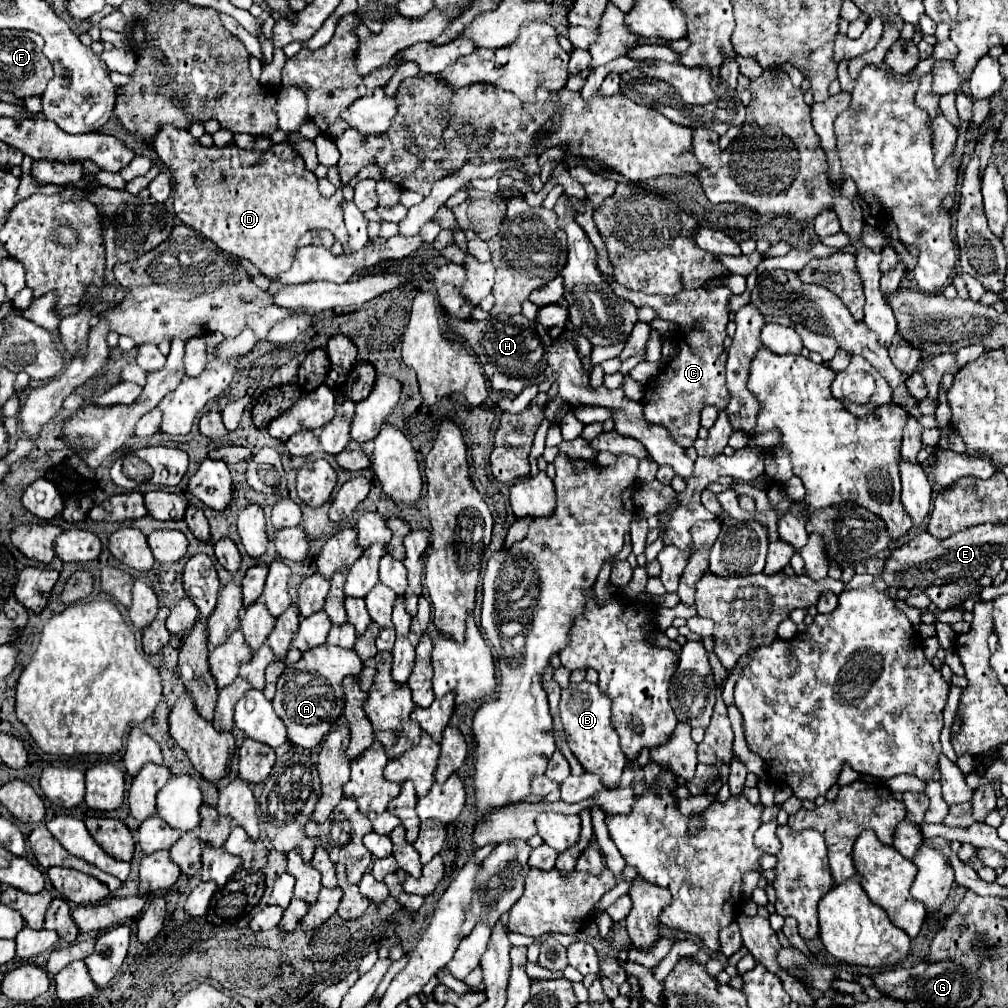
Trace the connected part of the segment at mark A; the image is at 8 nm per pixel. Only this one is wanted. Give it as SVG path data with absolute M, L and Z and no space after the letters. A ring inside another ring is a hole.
M330 644L310 648L298 662L290 664L290 668L286 668L286 672L282 672L282 676L278 678L276 696L272 700L276 714L288 728L288 742L300 748L314 748L316 744L320 744L344 710L344 676L358 676L360 672L362 660L354 650Z

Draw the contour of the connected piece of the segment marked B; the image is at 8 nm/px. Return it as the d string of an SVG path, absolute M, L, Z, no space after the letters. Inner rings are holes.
M586 680L570 684L568 688L562 690L560 696L560 716L566 732L566 742L574 752L574 756L584 766L584 770L598 774L604 786L614 788L628 760L626 756L622 756L618 734L610 724L610 698L596 684L590 684Z

